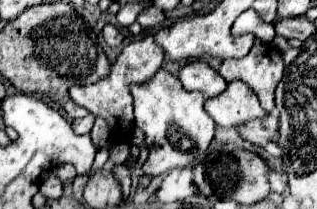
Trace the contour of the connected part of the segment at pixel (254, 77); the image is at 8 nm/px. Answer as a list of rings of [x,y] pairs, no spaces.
[[[258,43],[250,49],[250,53],[242,59],[228,59],[228,61],[222,61],[218,73],[230,83],[230,81],[244,81],[248,83],[248,87],[258,95],[262,107],[270,113],[274,109],[274,91],[276,91],[276,85],[278,81],[282,79],[284,75],[284,61],[282,61],[282,55],[280,51],[276,49],[274,43]]]

